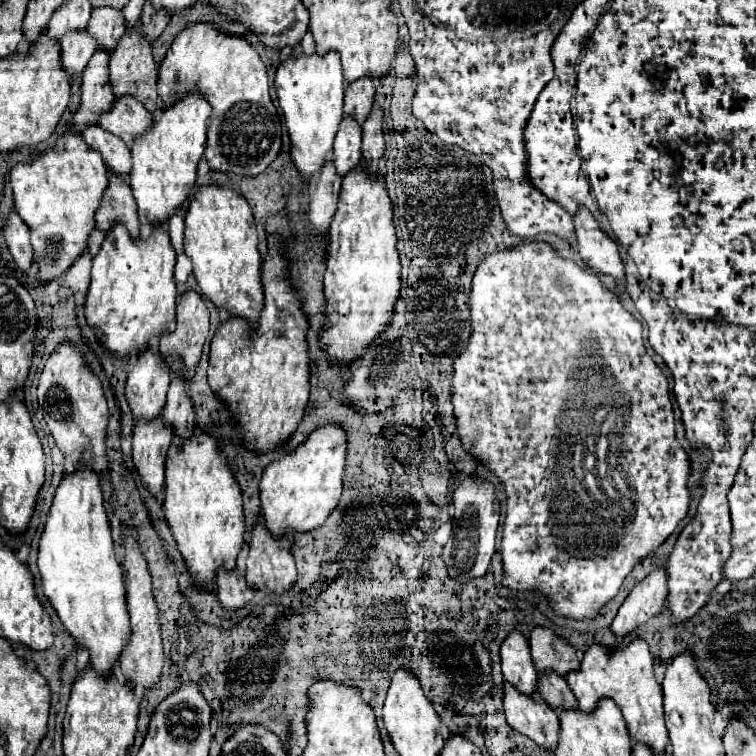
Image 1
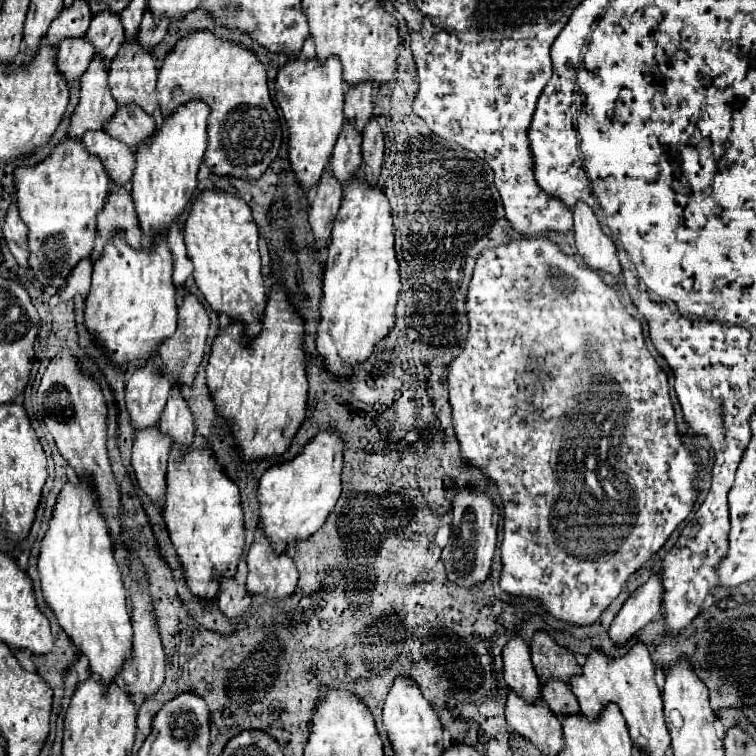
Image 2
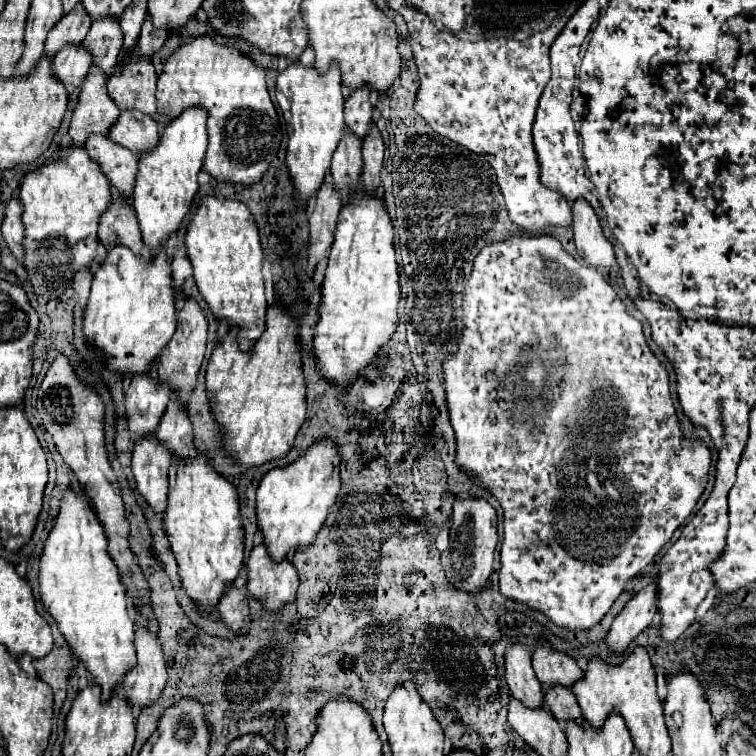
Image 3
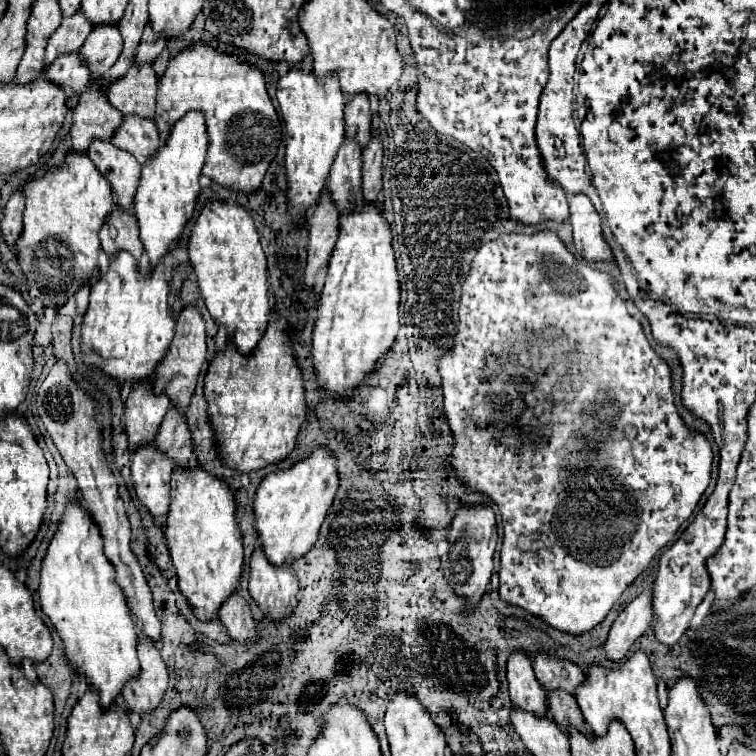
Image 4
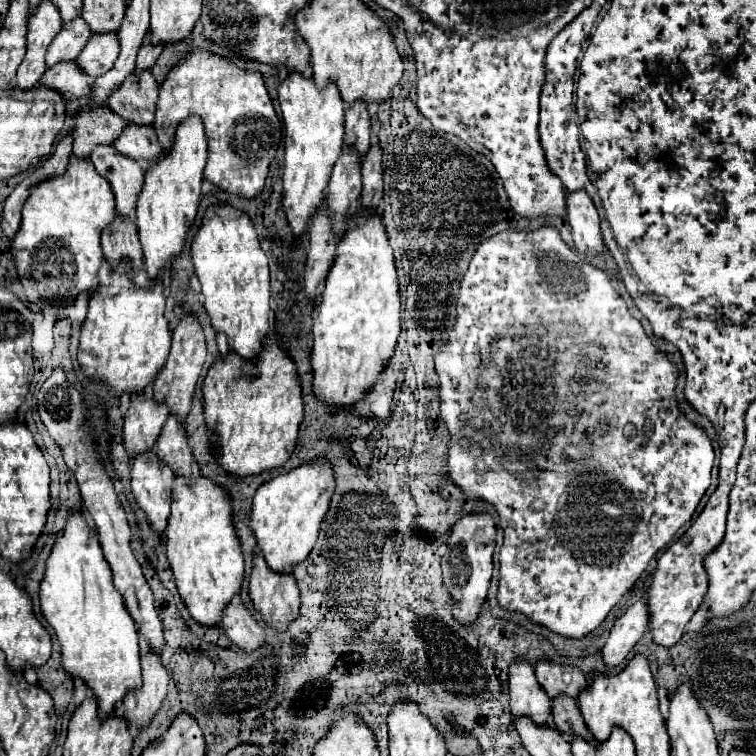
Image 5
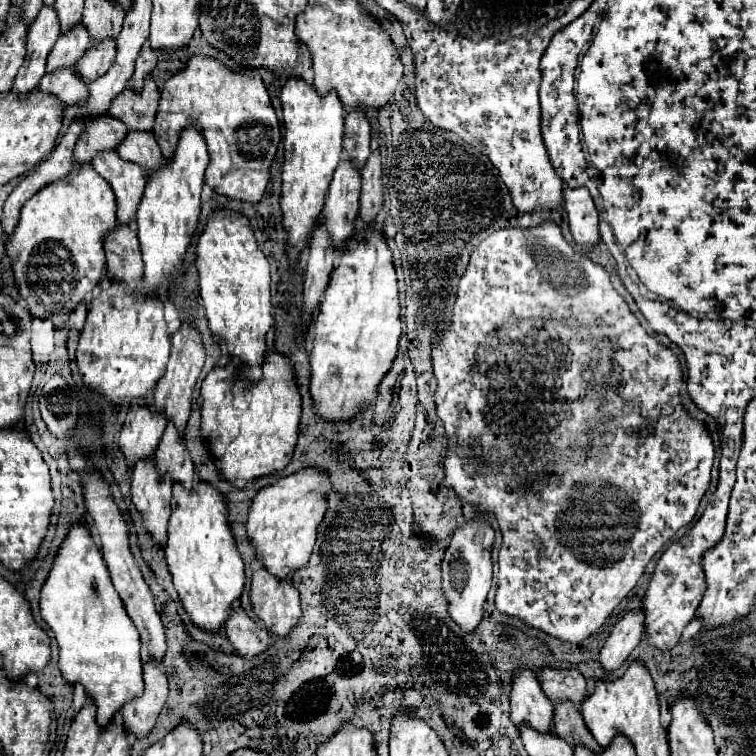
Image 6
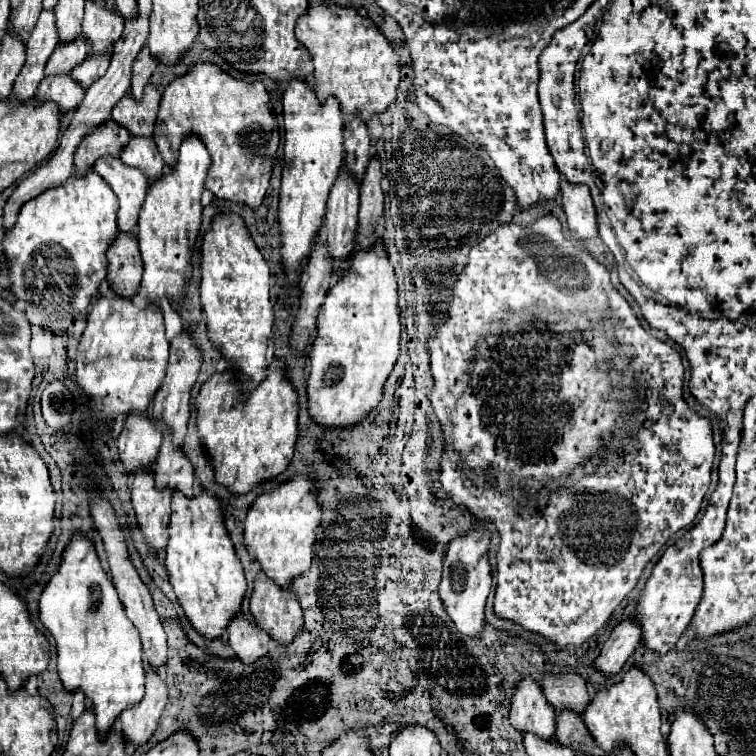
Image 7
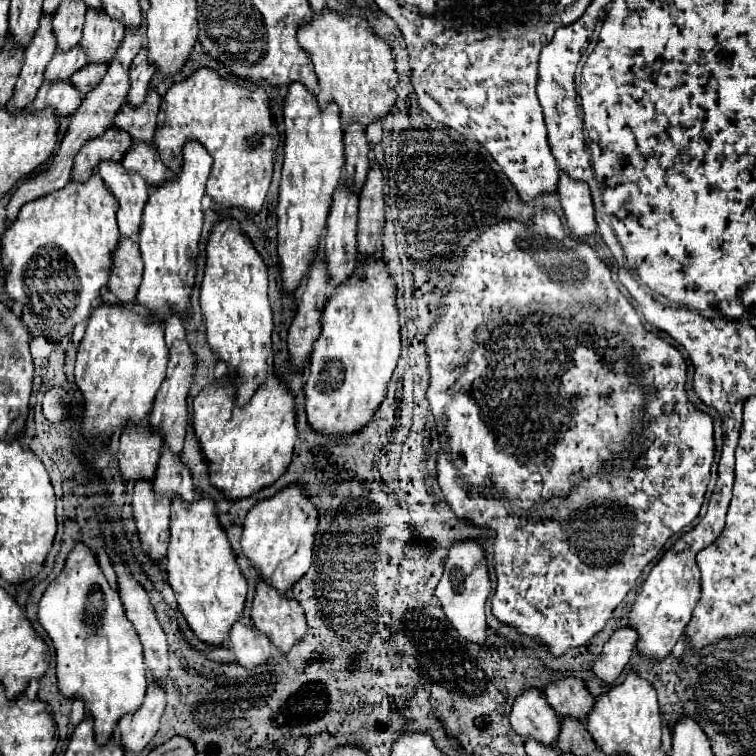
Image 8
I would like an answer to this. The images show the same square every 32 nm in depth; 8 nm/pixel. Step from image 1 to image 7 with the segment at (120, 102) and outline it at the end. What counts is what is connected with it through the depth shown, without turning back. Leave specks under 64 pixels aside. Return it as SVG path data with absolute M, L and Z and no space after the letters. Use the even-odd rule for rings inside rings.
M134 138L120 150L120 160L128 166L140 168L148 180L154 180L164 170L164 160L158 154L158 146L152 138Z

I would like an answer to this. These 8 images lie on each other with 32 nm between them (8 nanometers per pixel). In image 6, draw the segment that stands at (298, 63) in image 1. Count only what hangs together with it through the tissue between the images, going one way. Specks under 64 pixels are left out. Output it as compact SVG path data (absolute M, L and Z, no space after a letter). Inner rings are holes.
M288 78L286 84L280 90L280 102L284 112L284 170L282 170L282 214L284 214L284 226L288 230L288 254L296 256L306 248L306 240L310 236L310 230L314 228L314 222L320 218L320 212L324 208L328 184L334 172L334 166L340 160L342 154L342 136L344 136L344 110L338 102L338 94L330 90L330 94L320 96L314 86L310 86L302 78Z

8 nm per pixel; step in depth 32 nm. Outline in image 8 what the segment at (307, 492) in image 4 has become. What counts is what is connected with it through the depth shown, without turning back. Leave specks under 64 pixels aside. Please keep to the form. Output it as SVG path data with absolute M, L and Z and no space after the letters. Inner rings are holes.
M286 486L286 490L278 490L278 494L258 500L248 512L242 534L242 552L260 570L268 584L286 592L312 564L318 518L320 512L312 504L312 498L306 498L298 486Z

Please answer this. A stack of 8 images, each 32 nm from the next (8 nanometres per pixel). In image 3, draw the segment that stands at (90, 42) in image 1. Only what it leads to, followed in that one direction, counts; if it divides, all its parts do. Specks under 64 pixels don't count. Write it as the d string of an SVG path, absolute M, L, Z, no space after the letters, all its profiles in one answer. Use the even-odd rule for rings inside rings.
M82 42L80 46L62 48L52 62L52 72L56 74L56 78L70 88L82 86L88 68L90 68L90 58L86 58L86 50L82 50Z

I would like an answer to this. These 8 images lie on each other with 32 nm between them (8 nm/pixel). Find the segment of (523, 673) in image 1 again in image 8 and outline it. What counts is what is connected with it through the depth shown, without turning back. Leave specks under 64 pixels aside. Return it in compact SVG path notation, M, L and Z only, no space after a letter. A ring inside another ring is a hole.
M532 686L516 696L510 712L510 726L524 740L536 738L538 742L552 746L558 738L558 716L544 700L542 692Z

